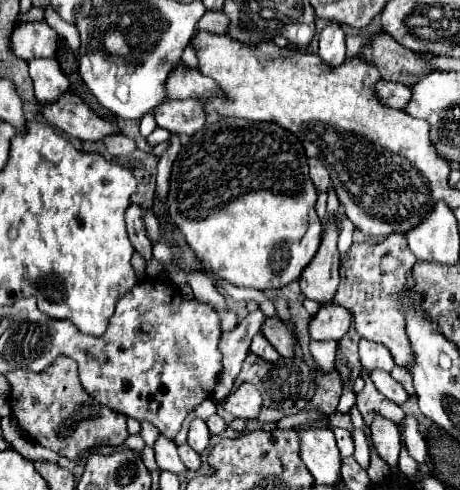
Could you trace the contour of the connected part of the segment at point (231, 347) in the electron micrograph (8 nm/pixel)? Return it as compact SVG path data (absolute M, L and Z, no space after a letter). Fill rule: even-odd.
M257 309L257 311L249 313L243 319L243 323L237 325L233 331L221 335L219 351L223 353L223 371L213 389L215 401L223 401L231 393L233 381L235 381L235 377L241 369L241 363L249 351L249 343L251 343L253 335L261 333L265 319L267 319L267 315L261 309Z

